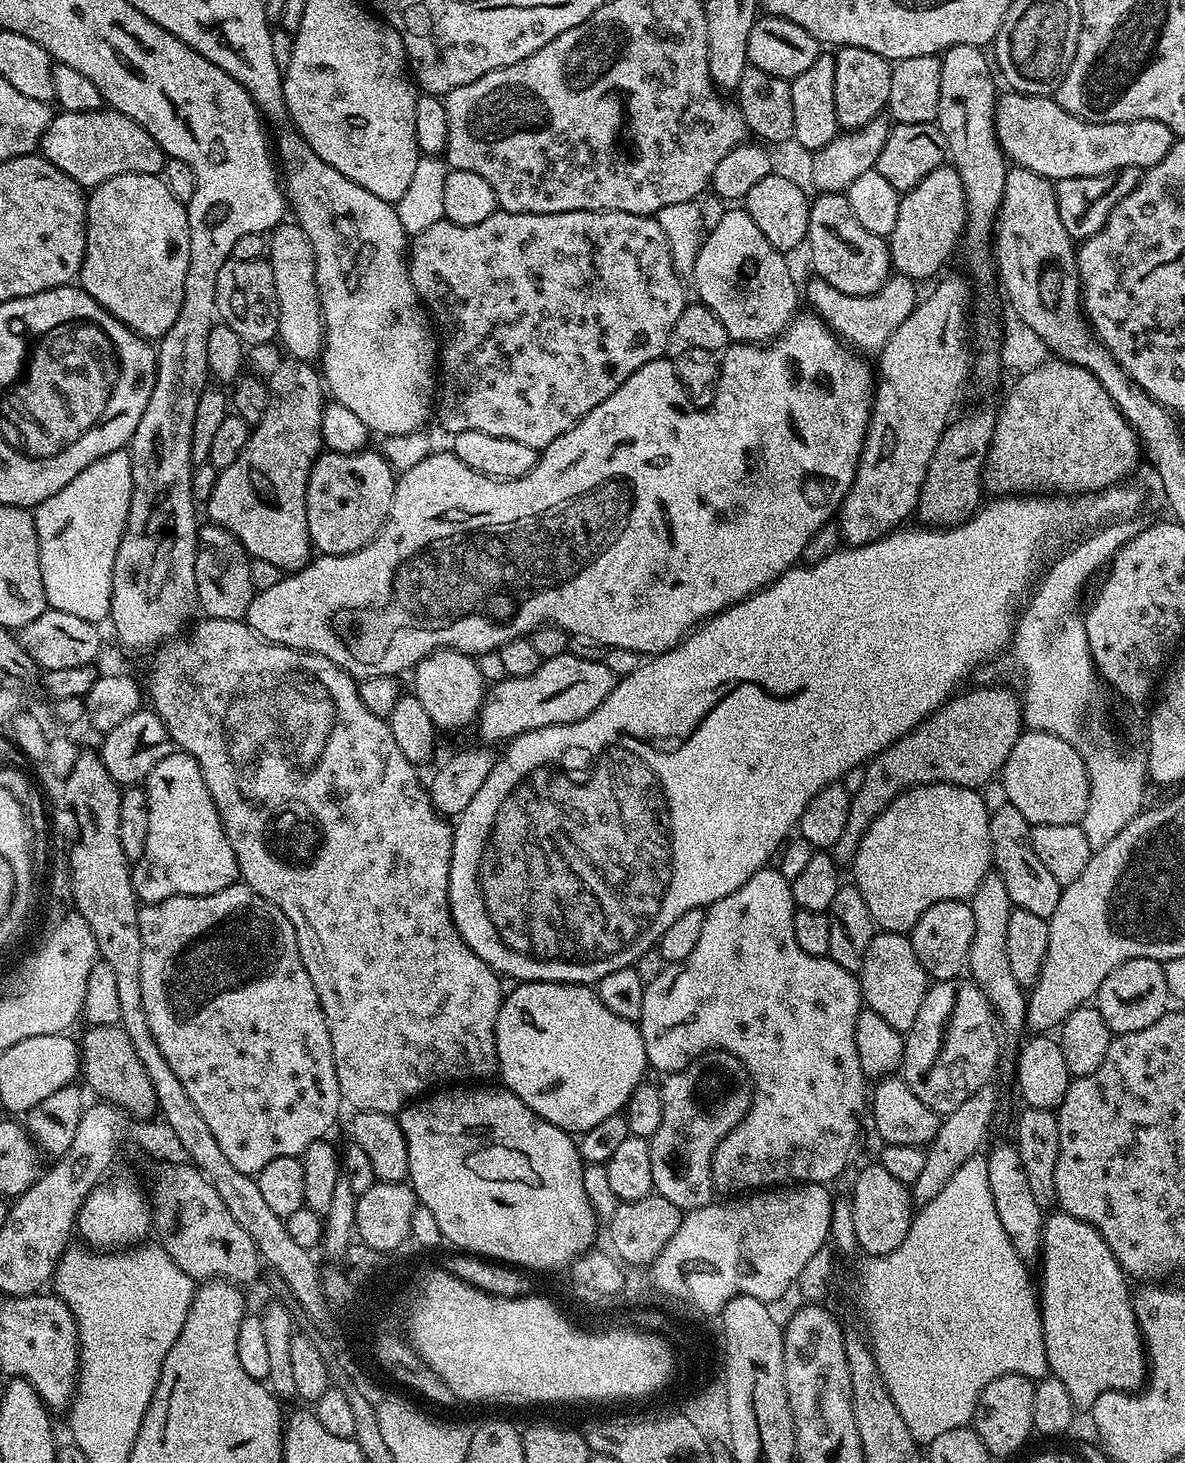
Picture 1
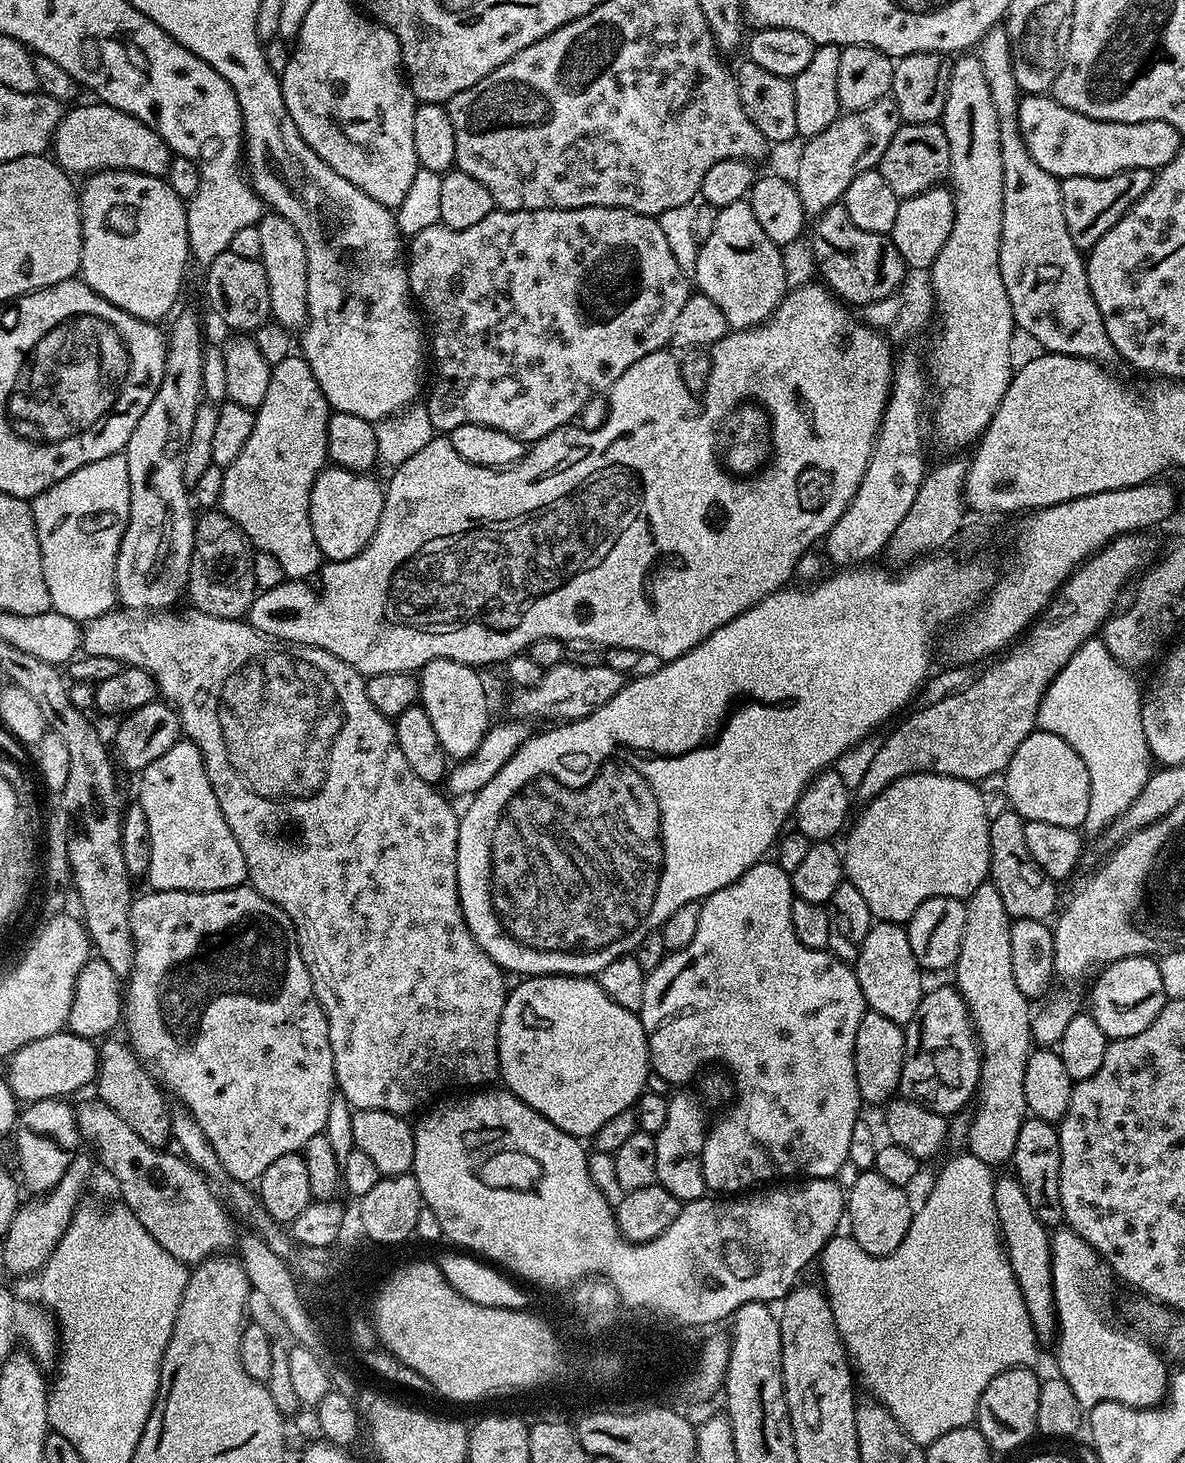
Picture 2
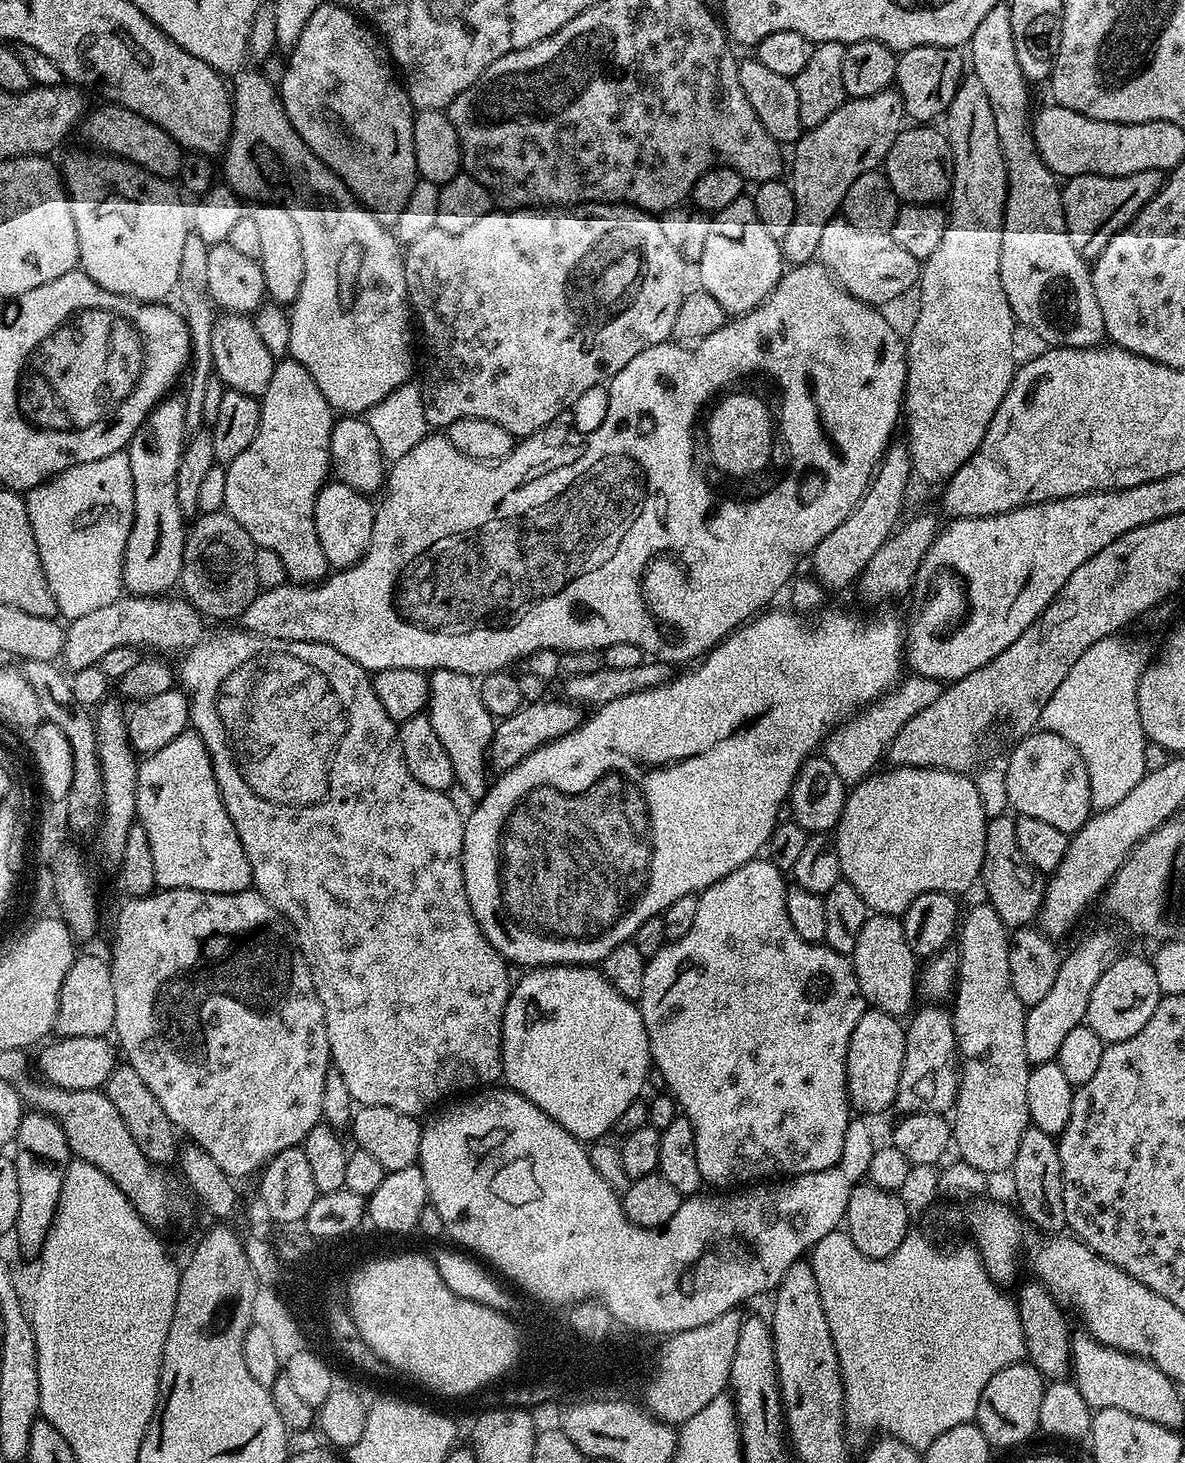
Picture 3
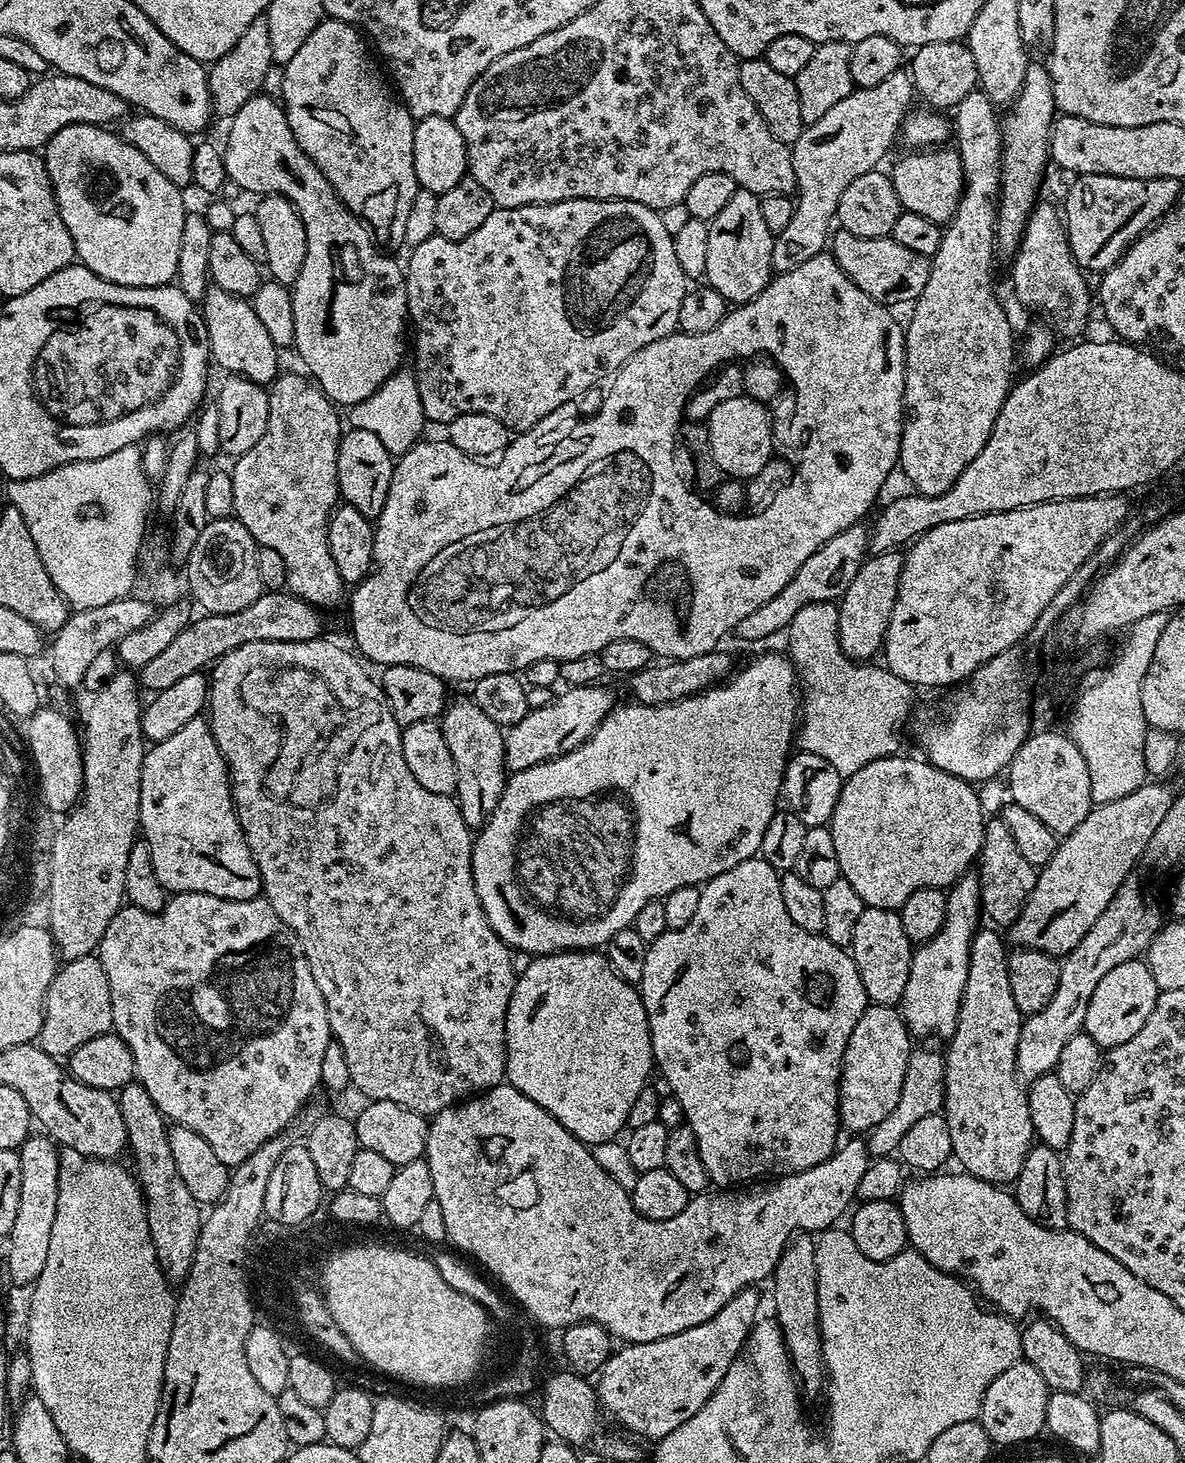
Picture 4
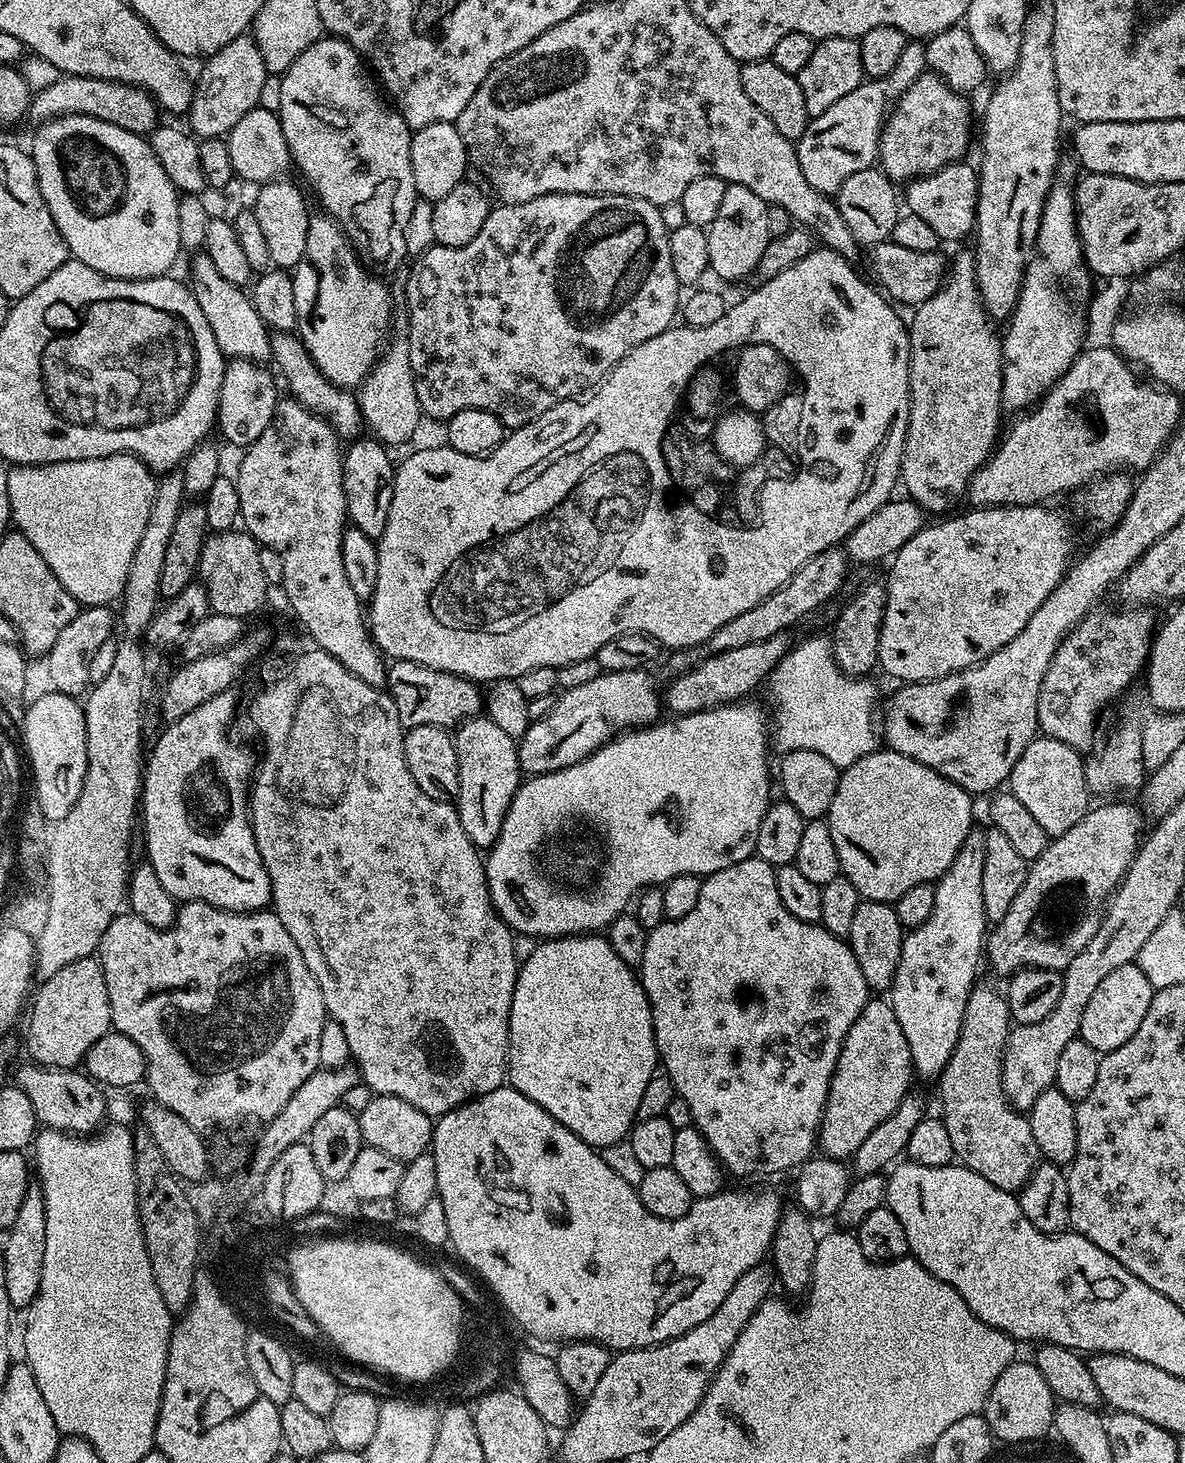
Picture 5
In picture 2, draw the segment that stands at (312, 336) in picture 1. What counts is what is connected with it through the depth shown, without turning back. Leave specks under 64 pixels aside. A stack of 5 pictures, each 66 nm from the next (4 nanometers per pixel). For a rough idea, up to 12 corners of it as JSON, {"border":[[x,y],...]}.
{"border":[[261,216],[259,262],[271,319],[308,322],[306,246],[292,223]]}

